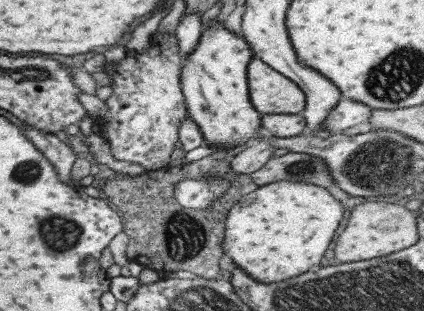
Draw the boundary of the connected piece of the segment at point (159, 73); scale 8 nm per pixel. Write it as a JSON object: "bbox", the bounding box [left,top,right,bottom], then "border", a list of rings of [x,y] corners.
{"bbox":[98,34,187,171],"border":[[[154,34],[150,48],[143,52],[126,54],[122,60],[110,63],[106,61],[105,73],[110,79],[112,93],[105,100],[106,114],[98,120],[104,128],[103,136],[114,160],[139,164],[147,171],[170,166],[170,155],[178,139],[178,125],[186,119],[187,109],[179,87],[179,72],[183,62],[179,53],[175,35]]]}

